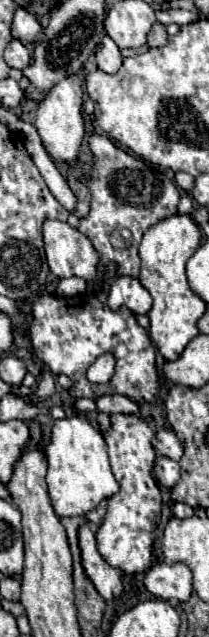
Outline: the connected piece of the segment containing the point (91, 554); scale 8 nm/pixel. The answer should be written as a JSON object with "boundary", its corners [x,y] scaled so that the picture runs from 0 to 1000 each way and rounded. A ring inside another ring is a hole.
{"boundary":[[[421,824],[383,827],[383,865],[392,865],[392,887],[402,887],[411,900],[431,903],[469,931],[507,943],[574,937],[584,925],[593,925],[584,922],[584,900],[488,878],[488,871],[459,862],[459,843]]]}

